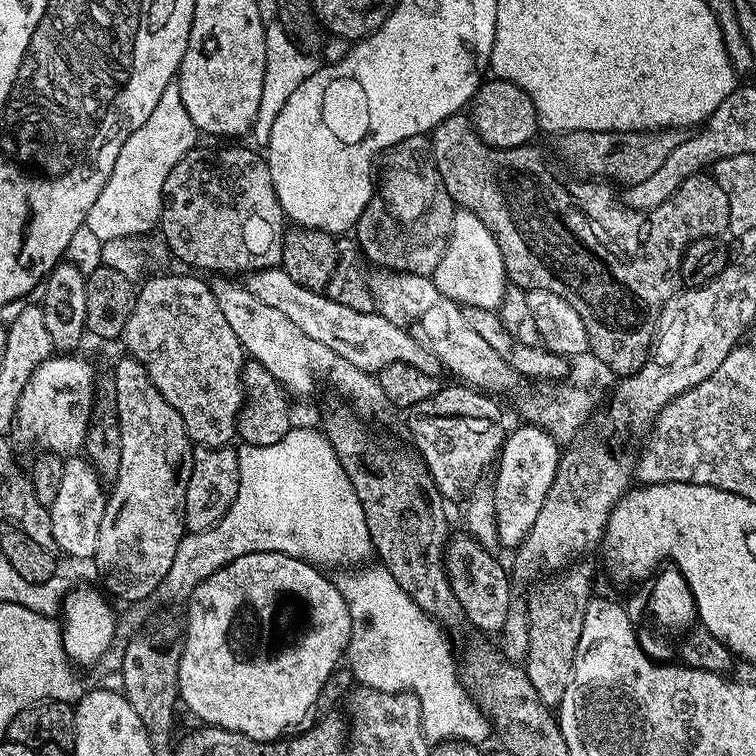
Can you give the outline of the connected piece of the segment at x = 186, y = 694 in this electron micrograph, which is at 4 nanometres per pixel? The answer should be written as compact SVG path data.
M254 552L252 554L242 554L242 558L234 558L234 562L230 562L226 566L222 566L217 569L216 572L206 576L203 581L195 589L193 589L191 596L188 598L187 609L186 609L186 623L182 628L182 647L180 649L180 664L177 667L177 682L179 684L179 699L186 702L186 706L190 706L190 710L194 710L194 714L198 714L198 718L205 725L214 728L225 728L231 732L237 732L238 734L246 734L246 738L254 738L255 740L279 740L289 730L295 729L297 726L303 725L304 719L308 716L308 711L316 704L316 699L320 696L320 691L324 688L324 683L332 676L332 671L336 668L336 663L342 660L345 655L348 638L351 632L351 624L349 622L349 610L348 604L344 601L344 596L341 595L339 587L335 583L331 584L322 573L316 569L307 560L301 560L299 556L287 556L281 552Z

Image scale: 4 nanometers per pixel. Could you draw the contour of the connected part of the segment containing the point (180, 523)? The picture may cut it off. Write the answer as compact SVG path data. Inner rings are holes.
M121 356L116 369L110 372L110 379L116 383L119 391L120 414L124 422L124 450L118 456L120 465L116 468L116 481L112 484L112 492L110 488L104 502L94 564L100 567L100 572L104 575L102 588L105 593L113 592L124 600L140 602L165 578L173 565L178 544L185 536L186 481L188 469L192 466L194 442L188 437L178 410L174 410L174 406L170 406L170 402L162 398L154 382L148 377L148 371L132 356Z

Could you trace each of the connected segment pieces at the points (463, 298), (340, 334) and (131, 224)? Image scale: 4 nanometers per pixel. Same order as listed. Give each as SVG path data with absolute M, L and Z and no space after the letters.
M457 211L452 218L452 235L442 254L442 262L438 262L431 279L455 304L464 308L499 309L504 298L506 273L502 262L502 250L498 250L496 239L490 230L472 212Z
M281 267L264 268L261 272L251 273L247 277L246 286L248 290L256 288L254 295L260 292L260 296L264 296L262 302L274 306L274 310L282 310L282 314L286 314L286 318L290 318L290 322L294 322L294 326L298 326L304 334L322 346L328 346L335 354L341 355L364 372L378 374L394 362L406 362L425 370L433 367L432 356L427 352L429 349L406 329L394 326L394 322L377 311L350 310L350 306L334 302L323 291L298 286L298 282L294 282L294 278L290 278L290 274L286 274Z
M169 86L154 106L154 114L150 114L150 118L146 118L146 122L126 138L118 154L118 162L114 162L114 170L106 186L102 186L102 194L98 194L98 198L94 198L94 206L90 206L86 228L92 231L96 242L129 237L131 230L157 227L160 210L164 206L166 178L177 162L197 147L196 136L198 129L192 125L179 87Z

